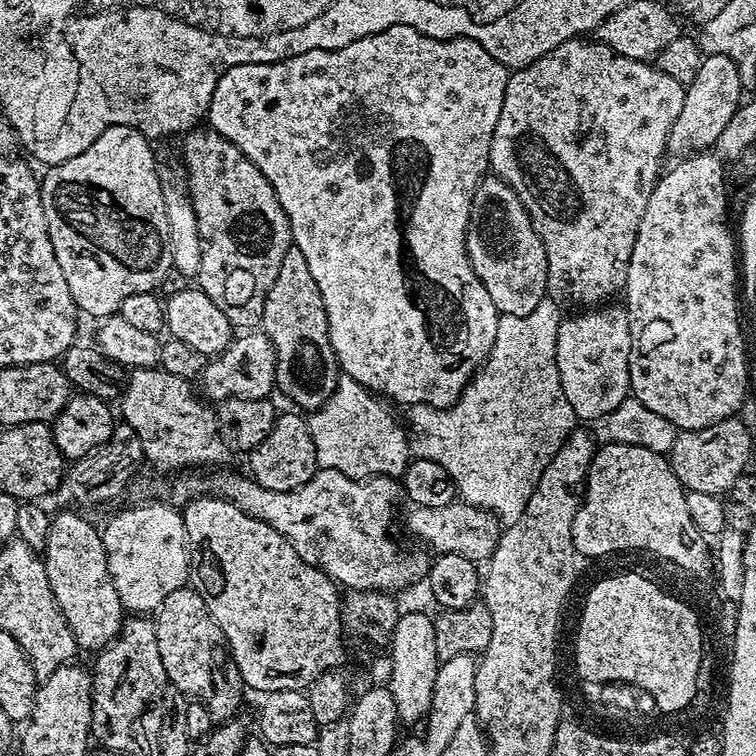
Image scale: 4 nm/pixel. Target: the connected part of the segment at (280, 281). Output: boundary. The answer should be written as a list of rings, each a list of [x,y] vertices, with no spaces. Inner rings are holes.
[[[294,246],[286,250],[282,258],[282,266],[278,266],[278,278],[274,278],[274,286],[266,294],[266,306],[262,331],[270,338],[276,348],[276,388],[284,396],[293,400],[300,410],[315,410],[327,402],[324,392],[320,396],[308,396],[308,392],[300,392],[292,380],[292,364],[337,364],[336,355],[330,346],[328,319],[322,302],[322,294],[318,290],[318,282],[314,282],[314,274],[310,274],[310,265],[302,255],[302,250]],[[284,356],[292,356],[292,360],[284,360]]]

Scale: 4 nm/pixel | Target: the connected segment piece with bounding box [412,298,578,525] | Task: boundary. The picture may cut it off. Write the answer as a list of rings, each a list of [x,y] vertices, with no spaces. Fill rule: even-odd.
[[[545,298],[542,302],[538,302],[538,306],[534,306],[534,310],[530,310],[530,314],[501,316],[498,322],[498,334],[494,338],[494,346],[490,350],[487,360],[480,365],[475,376],[469,380],[456,403],[448,408],[425,407],[424,416],[418,417],[412,424],[413,430],[420,435],[420,448],[424,451],[421,452],[423,459],[433,460],[440,464],[440,467],[455,484],[459,499],[463,500],[465,504],[473,504],[475,508],[485,508],[486,511],[494,513],[505,525],[516,524],[518,518],[522,518],[522,510],[526,510],[526,502],[530,498],[530,494],[534,494],[534,490],[538,486],[538,478],[542,478],[542,470],[546,470],[546,466],[554,458],[554,454],[558,454],[558,450],[566,442],[566,438],[572,433],[578,420],[572,412],[570,402],[566,402],[566,394],[562,394],[562,382],[558,378],[556,347],[558,346],[558,326],[562,319],[560,312],[562,312],[561,305]]]

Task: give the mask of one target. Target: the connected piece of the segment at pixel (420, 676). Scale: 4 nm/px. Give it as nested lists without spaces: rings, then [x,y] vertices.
[[[405,611],[397,620],[390,643],[392,643],[392,676],[389,678],[386,687],[394,694],[394,704],[398,706],[401,725],[419,725],[427,717],[432,705],[434,694],[434,678],[440,669],[442,661],[438,658],[434,646],[434,630],[436,621],[424,612]]]

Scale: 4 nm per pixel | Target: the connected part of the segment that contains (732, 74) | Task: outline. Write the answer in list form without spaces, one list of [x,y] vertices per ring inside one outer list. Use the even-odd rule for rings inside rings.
[[[722,54],[704,56],[694,80],[685,87],[682,114],[678,114],[678,122],[674,122],[670,130],[668,152],[691,154],[711,149],[718,134],[726,130],[726,122],[734,118],[734,114],[741,106],[740,88],[742,89],[740,71],[734,61]]]

